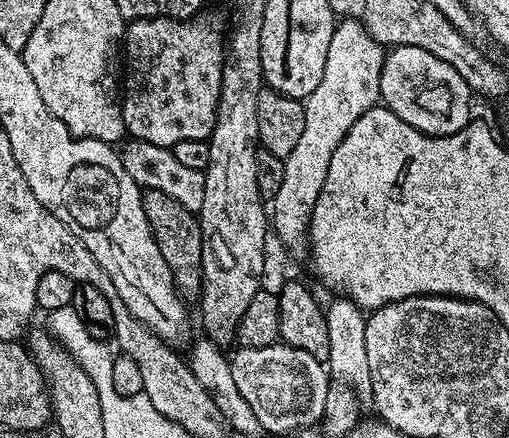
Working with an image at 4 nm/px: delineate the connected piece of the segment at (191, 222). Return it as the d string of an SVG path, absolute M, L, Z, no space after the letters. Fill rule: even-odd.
M146 190L143 193L145 219L149 219L149 227L153 231L153 239L161 250L161 259L169 263L169 271L173 275L175 290L184 299L198 298L203 290L203 268L201 267L201 227L199 218L190 213L177 199L169 199L161 191Z

